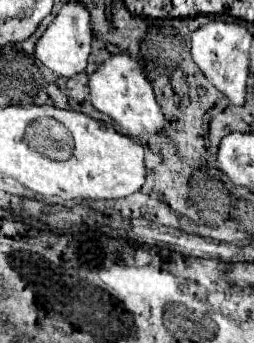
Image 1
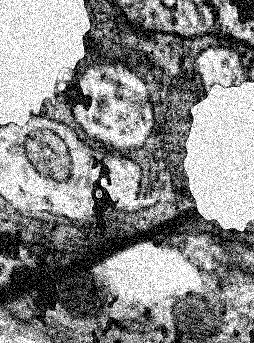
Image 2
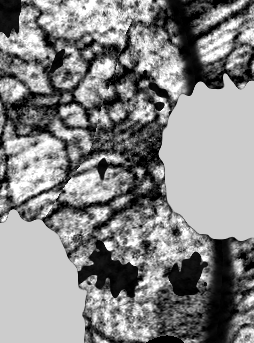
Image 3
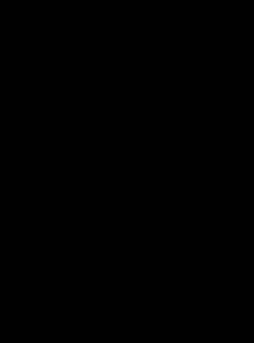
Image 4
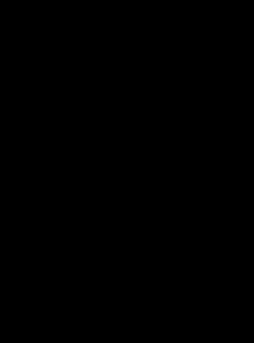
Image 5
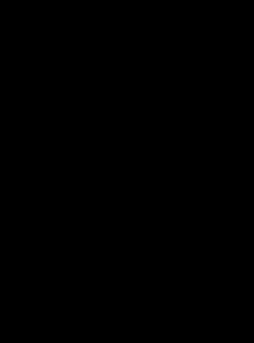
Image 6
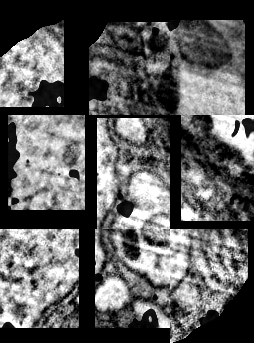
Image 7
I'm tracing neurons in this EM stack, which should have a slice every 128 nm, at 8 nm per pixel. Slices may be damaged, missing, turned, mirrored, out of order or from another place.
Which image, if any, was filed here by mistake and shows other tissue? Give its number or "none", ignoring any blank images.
3

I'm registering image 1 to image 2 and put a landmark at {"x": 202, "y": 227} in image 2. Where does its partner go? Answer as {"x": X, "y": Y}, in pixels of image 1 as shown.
{"x": 197, "y": 248}

